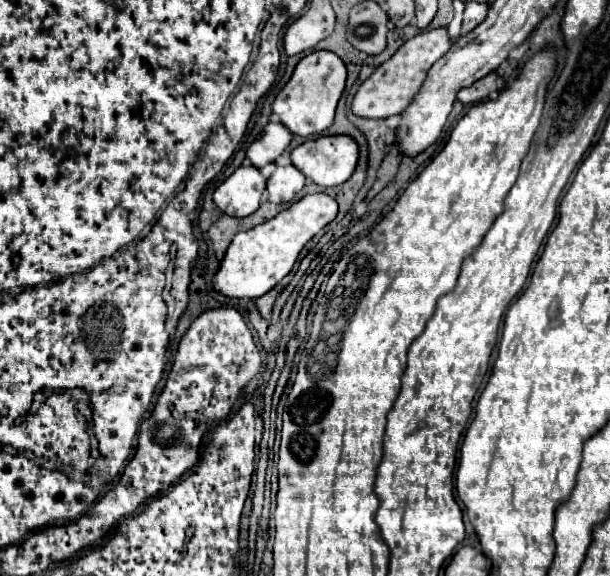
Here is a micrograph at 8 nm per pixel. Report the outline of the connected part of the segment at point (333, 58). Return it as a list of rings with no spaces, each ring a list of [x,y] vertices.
[[[314,51],[296,65],[290,81],[276,95],[272,103],[272,113],[294,135],[300,137],[318,135],[332,125],[338,99],[344,91],[344,83],[346,83],[346,67],[342,59],[330,51]]]

